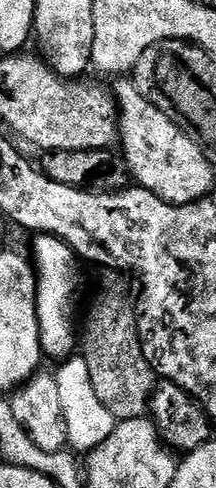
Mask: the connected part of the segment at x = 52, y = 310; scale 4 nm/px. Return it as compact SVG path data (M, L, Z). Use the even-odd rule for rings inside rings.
M38 235L33 238L32 264L38 274L38 326L42 352L47 358L66 359L76 349L76 321L74 325L74 292L78 289L79 258L61 237Z

